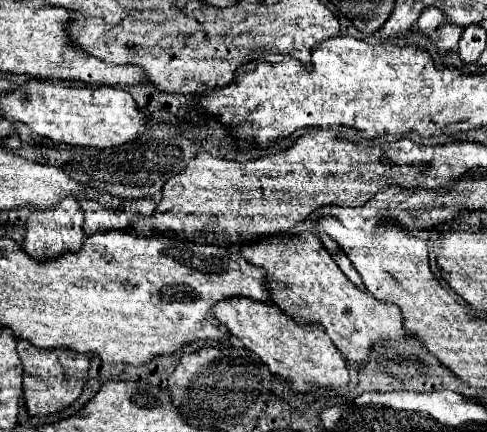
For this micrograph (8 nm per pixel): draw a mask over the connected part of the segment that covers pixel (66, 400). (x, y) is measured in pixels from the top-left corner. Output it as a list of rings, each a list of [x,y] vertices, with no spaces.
[[[18,340],[18,354],[24,366],[24,400],[28,412],[36,414],[54,414],[70,406],[82,392],[88,380],[90,354],[78,354],[74,350],[38,350],[26,340]]]

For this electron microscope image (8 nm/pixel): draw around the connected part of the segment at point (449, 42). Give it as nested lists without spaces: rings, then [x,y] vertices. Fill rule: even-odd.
[[[428,6],[426,14],[424,12],[420,14],[416,26],[436,42],[440,54],[456,50],[464,30],[454,26],[452,22],[446,22],[446,18],[442,18],[442,10],[434,10],[434,6]]]

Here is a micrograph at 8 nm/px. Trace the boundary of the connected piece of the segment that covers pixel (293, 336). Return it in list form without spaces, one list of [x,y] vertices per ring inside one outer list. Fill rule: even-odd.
[[[236,296],[232,300],[222,300],[212,306],[214,316],[234,334],[240,342],[252,350],[270,372],[294,382],[294,390],[308,392],[310,386],[320,388],[344,388],[348,384],[348,370],[338,348],[332,346],[330,336],[318,326],[298,326],[294,318],[286,316],[282,308],[272,302],[254,302],[250,298]]]

